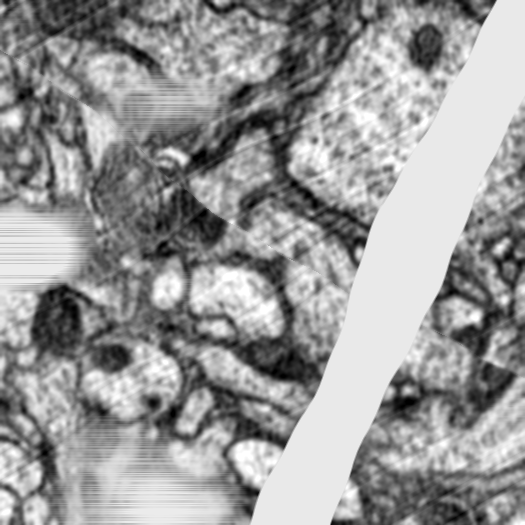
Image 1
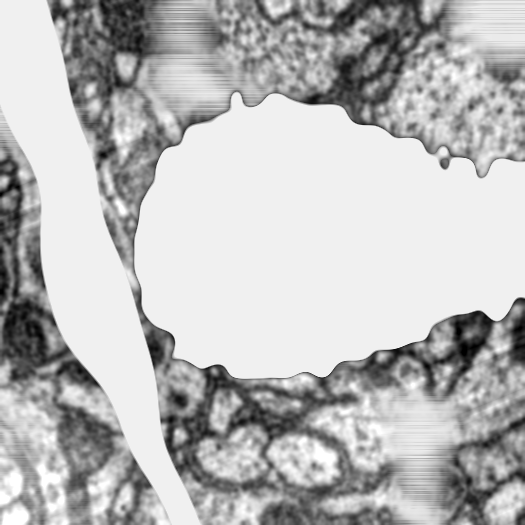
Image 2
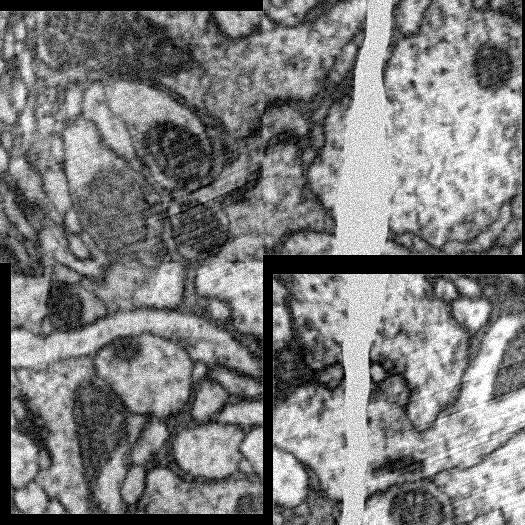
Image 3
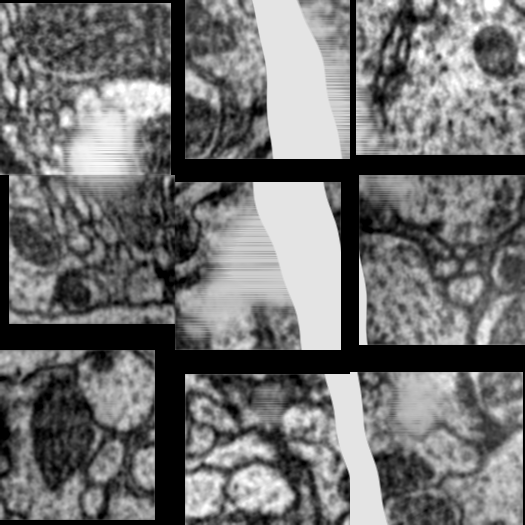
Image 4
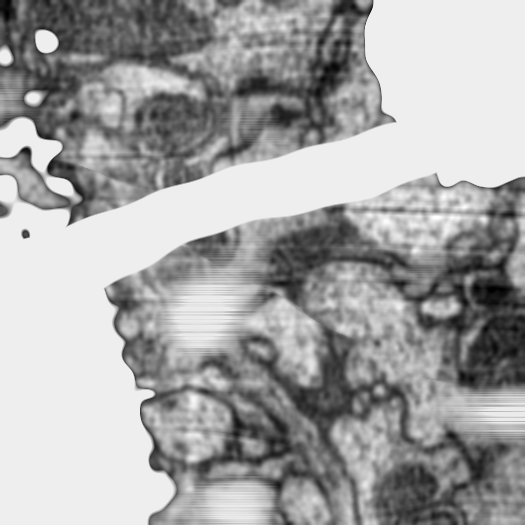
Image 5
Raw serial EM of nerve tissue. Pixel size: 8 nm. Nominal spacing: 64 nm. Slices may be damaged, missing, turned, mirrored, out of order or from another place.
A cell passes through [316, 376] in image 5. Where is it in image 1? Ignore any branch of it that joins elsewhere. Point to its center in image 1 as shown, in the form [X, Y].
[250, 299]

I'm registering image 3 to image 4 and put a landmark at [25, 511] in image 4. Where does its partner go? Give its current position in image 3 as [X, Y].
[64, 498]

